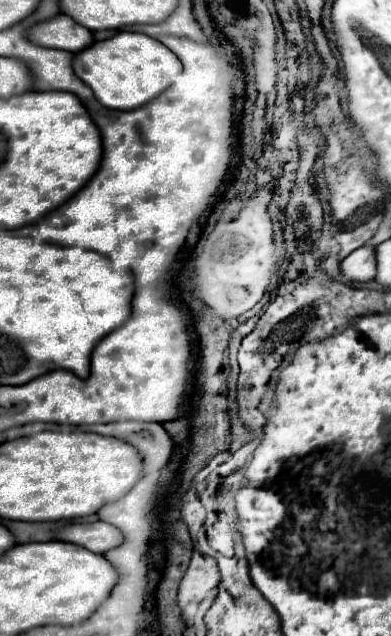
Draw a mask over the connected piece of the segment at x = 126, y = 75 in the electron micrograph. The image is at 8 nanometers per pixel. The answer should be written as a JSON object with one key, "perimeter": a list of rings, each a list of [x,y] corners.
{"perimeter":[[[117,32],[113,38],[93,42],[73,58],[75,74],[93,90],[95,98],[111,110],[133,110],[151,102],[181,74],[181,62],[167,46],[137,32]]]}

